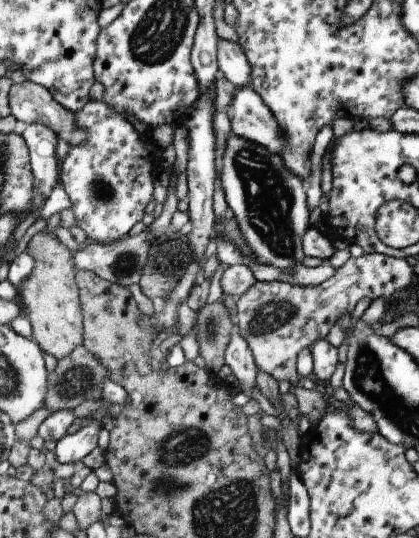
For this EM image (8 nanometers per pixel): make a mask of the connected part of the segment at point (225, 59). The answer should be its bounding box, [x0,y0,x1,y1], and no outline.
[218,38,253,88]

